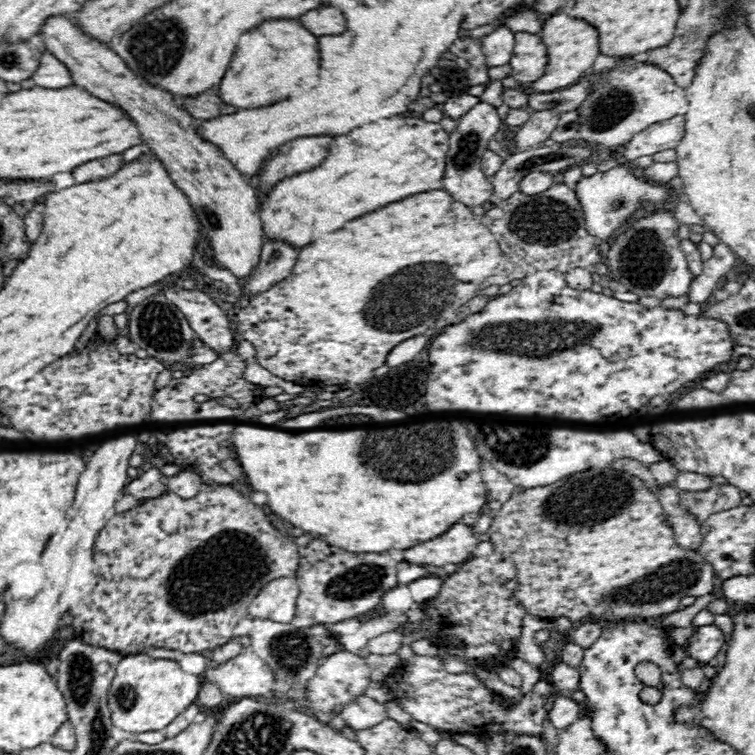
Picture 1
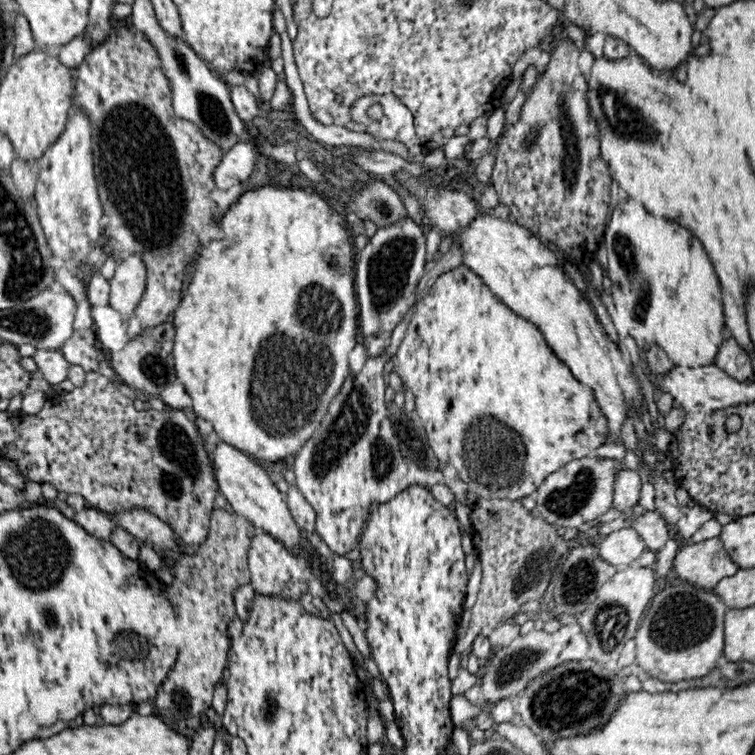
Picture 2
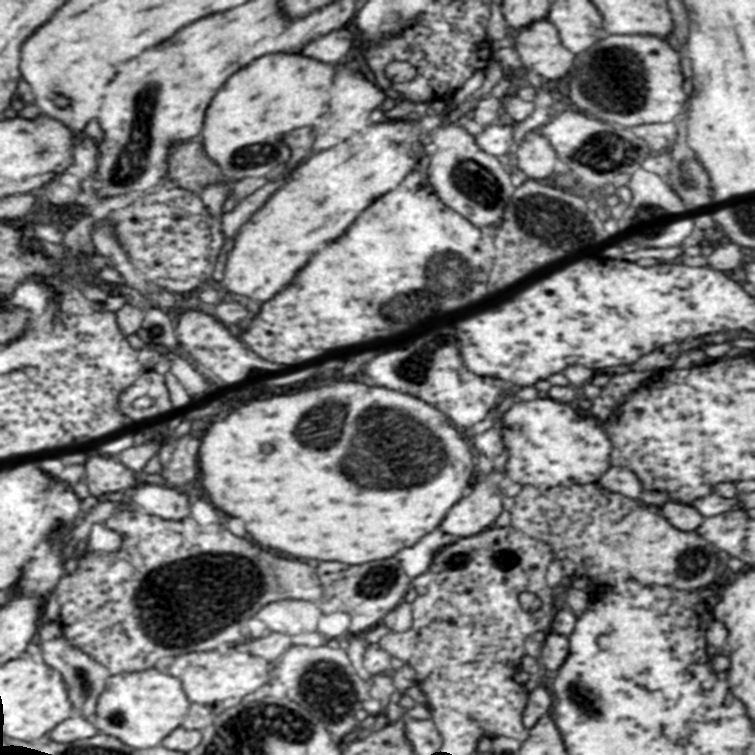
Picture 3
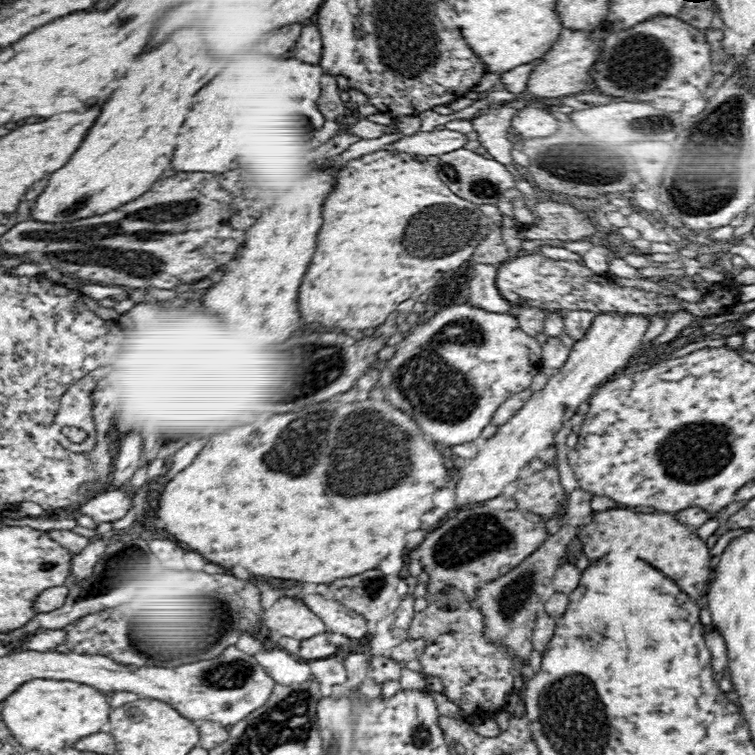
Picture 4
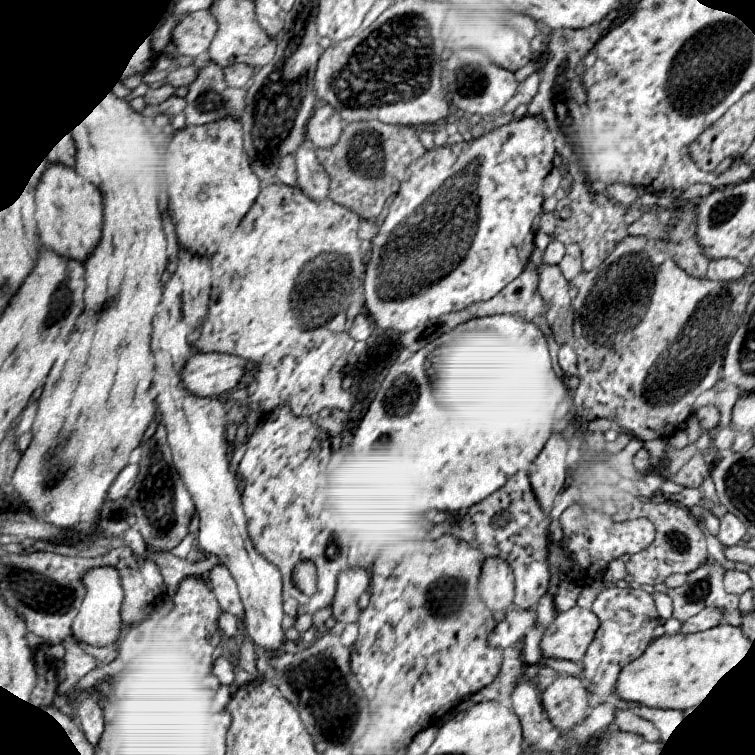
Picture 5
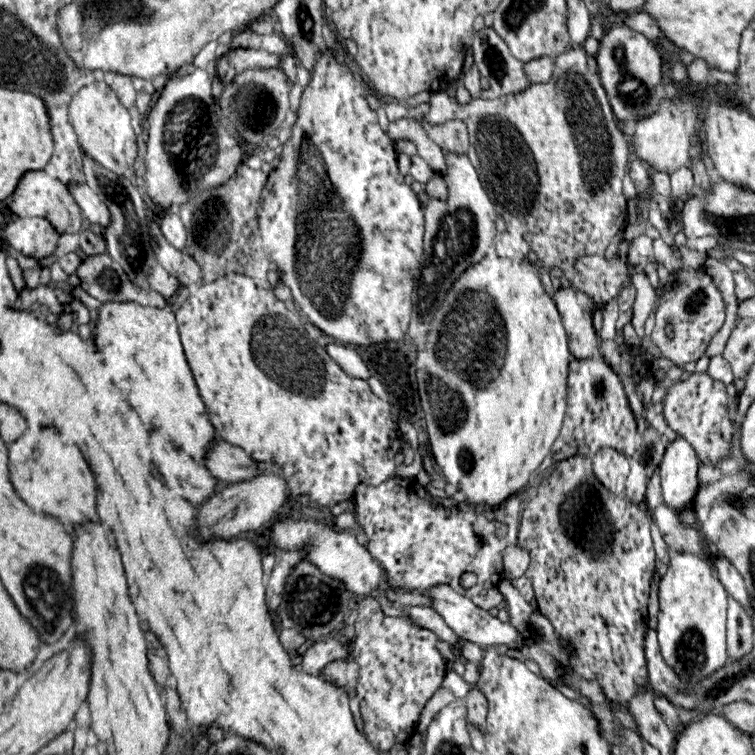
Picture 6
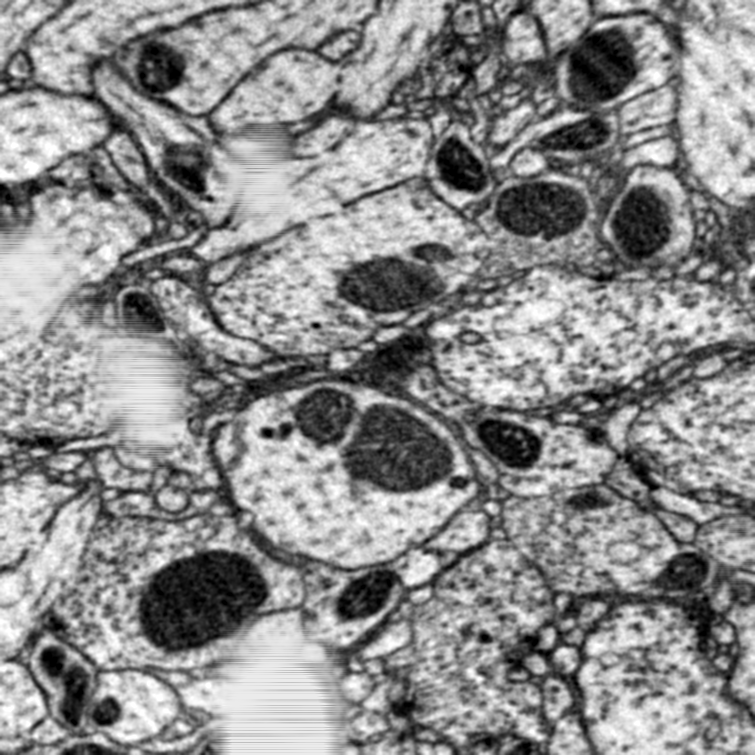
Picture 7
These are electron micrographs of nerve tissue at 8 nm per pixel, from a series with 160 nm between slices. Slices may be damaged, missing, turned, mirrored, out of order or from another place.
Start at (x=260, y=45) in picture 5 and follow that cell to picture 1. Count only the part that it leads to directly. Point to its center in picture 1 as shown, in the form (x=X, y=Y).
(x=573, y=48)

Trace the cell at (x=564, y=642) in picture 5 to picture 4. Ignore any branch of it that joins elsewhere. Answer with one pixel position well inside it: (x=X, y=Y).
(x=226, y=690)

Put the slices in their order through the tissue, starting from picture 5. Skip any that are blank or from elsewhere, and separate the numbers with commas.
5, 6, 1, 7, 3, 2, 4

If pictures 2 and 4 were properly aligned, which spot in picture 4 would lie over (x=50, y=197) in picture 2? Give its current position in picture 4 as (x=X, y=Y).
(x=226, y=706)

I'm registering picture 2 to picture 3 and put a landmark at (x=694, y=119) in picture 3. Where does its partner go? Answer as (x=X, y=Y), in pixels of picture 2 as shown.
(x=630, y=692)

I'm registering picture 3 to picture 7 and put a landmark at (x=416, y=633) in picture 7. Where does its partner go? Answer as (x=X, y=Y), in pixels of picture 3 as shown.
(x=419, y=621)

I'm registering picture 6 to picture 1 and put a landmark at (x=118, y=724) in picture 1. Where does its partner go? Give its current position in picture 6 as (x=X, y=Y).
(x=728, y=652)

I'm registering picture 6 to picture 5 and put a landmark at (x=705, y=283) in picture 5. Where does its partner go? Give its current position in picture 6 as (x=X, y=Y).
(x=551, y=93)

